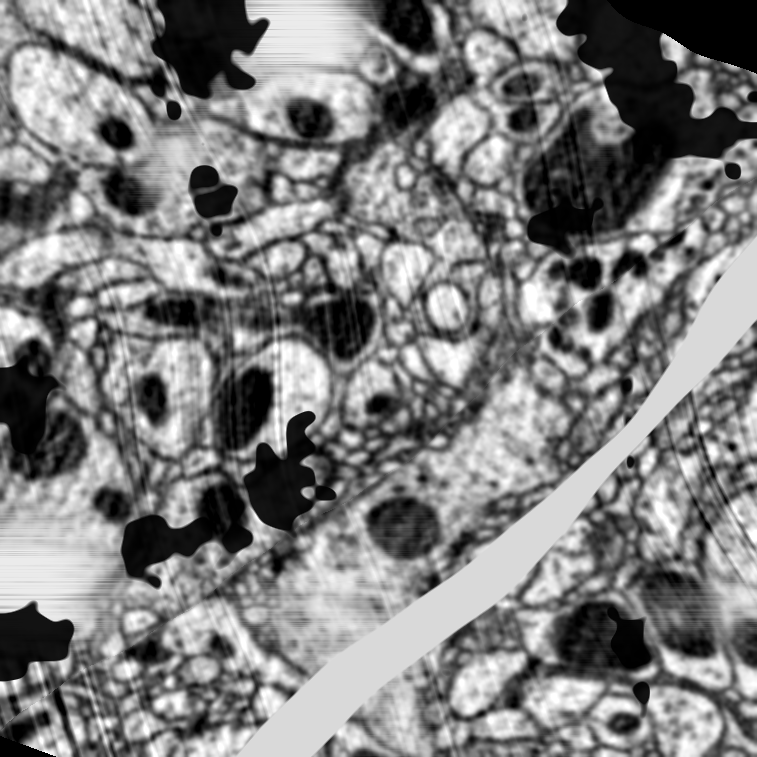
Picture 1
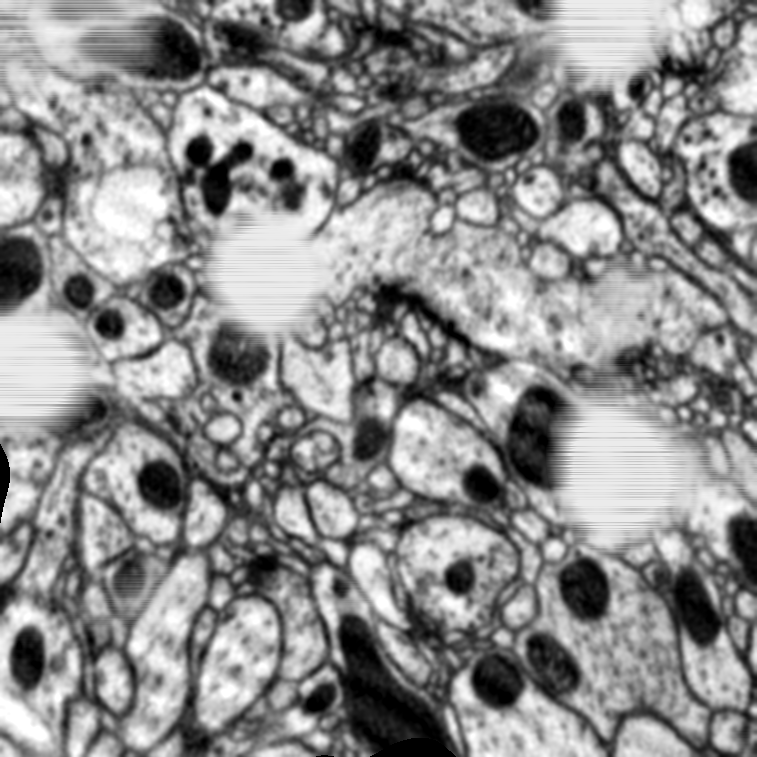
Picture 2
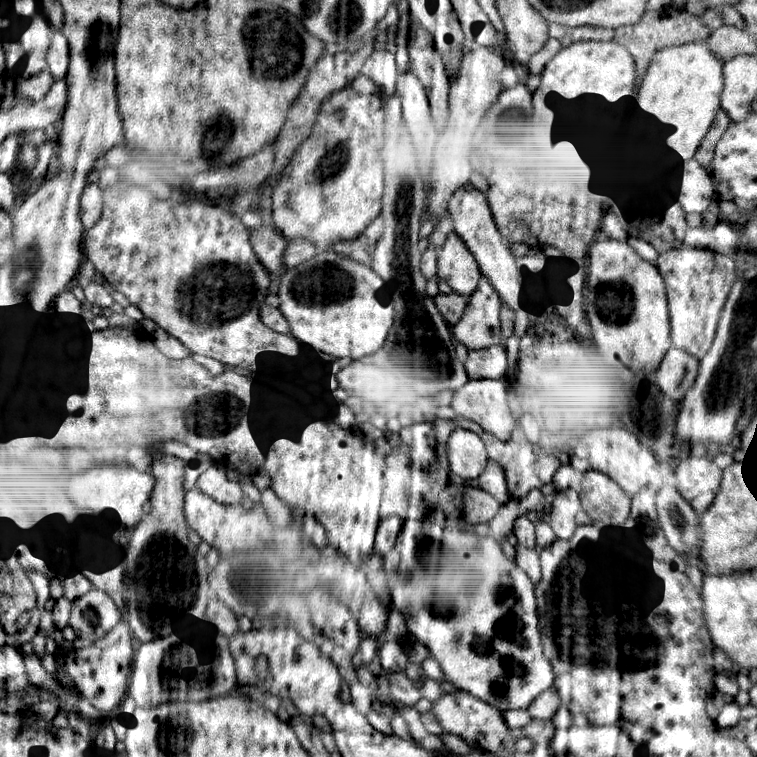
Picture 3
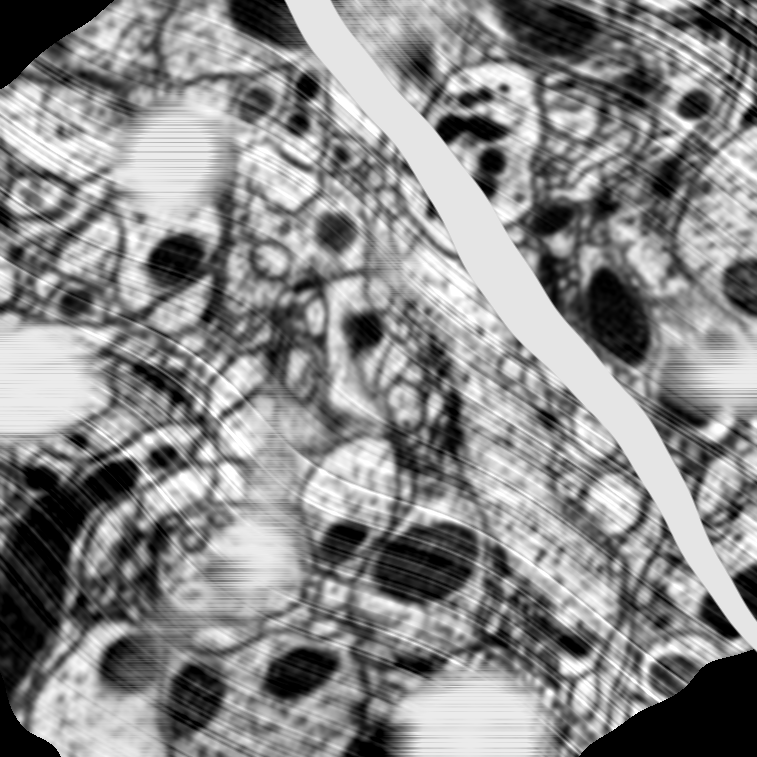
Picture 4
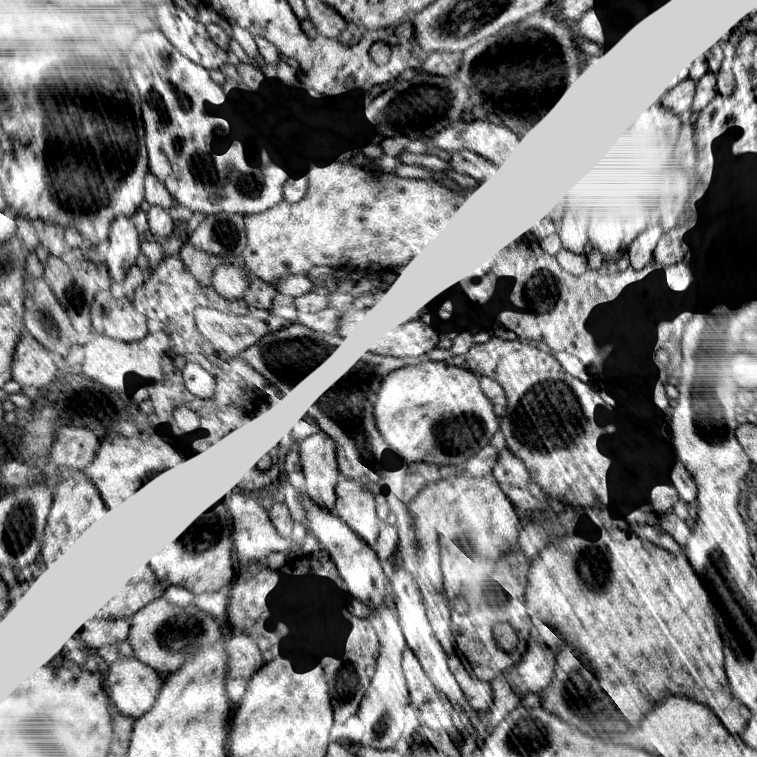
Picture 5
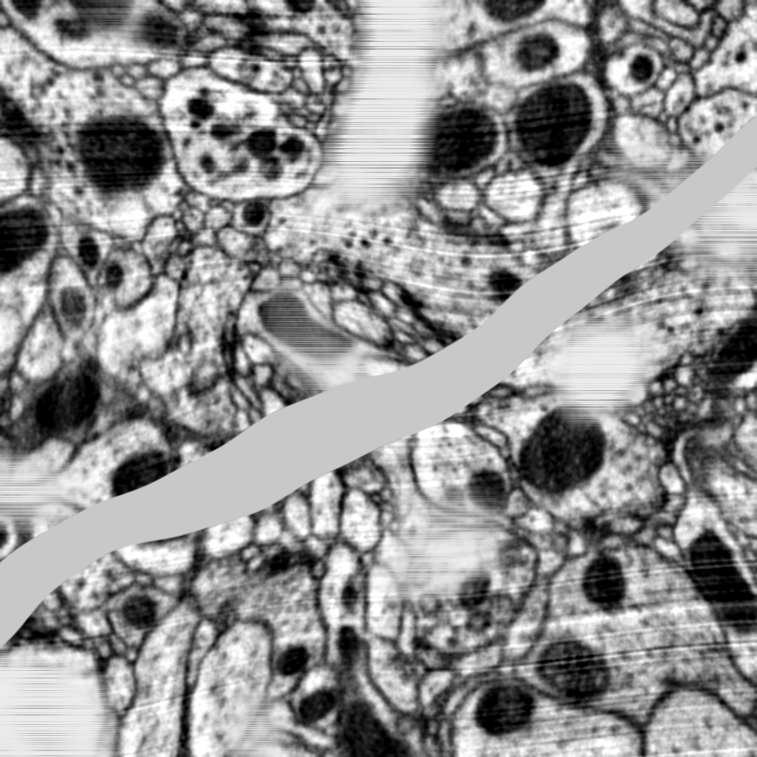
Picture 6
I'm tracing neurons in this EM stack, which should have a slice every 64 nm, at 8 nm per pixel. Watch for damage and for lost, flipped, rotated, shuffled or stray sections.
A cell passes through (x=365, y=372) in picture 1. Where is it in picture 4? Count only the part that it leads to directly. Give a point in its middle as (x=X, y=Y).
(x=406, y=406)

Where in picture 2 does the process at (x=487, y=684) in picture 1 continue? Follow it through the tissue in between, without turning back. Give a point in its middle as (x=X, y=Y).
(x=585, y=228)

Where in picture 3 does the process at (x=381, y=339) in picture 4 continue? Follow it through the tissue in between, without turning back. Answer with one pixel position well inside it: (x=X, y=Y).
(x=420, y=351)

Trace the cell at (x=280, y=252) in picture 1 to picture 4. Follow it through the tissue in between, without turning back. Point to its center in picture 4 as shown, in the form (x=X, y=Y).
(x=246, y=431)

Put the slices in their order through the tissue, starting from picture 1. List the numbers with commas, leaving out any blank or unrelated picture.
1, 3, 5, 6, 4, 2

